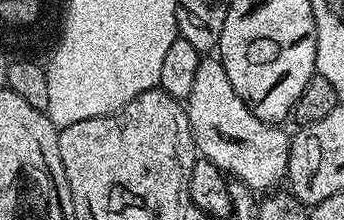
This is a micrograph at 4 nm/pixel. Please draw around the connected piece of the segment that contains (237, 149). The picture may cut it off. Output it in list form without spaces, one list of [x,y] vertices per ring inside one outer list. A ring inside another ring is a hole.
[[[200,58],[185,106],[196,152],[214,167],[245,182],[256,193],[270,192],[286,180],[291,148],[288,132],[283,132],[282,126],[261,121],[247,108],[247,102],[237,97],[237,89],[229,85],[229,77],[218,58]]]

